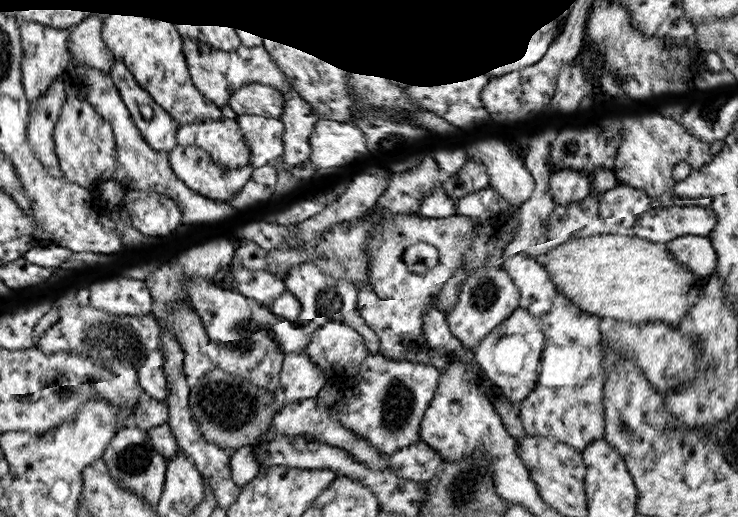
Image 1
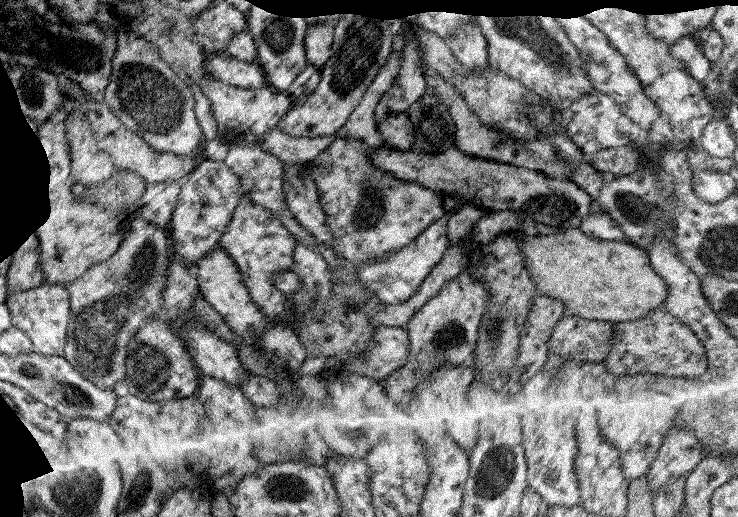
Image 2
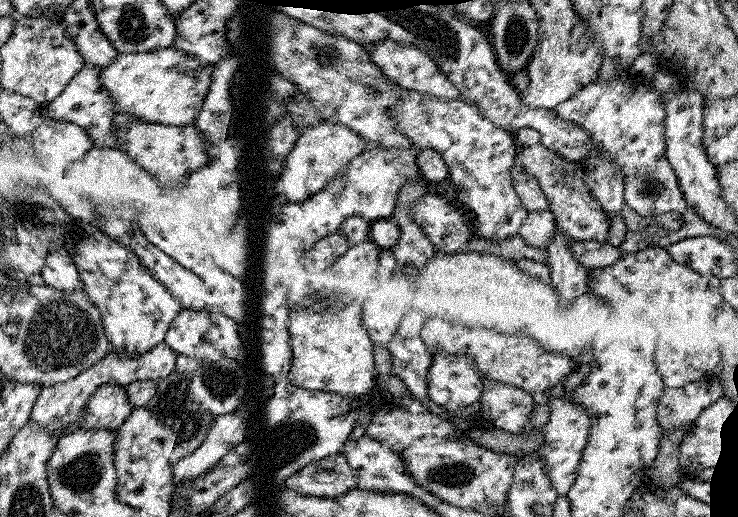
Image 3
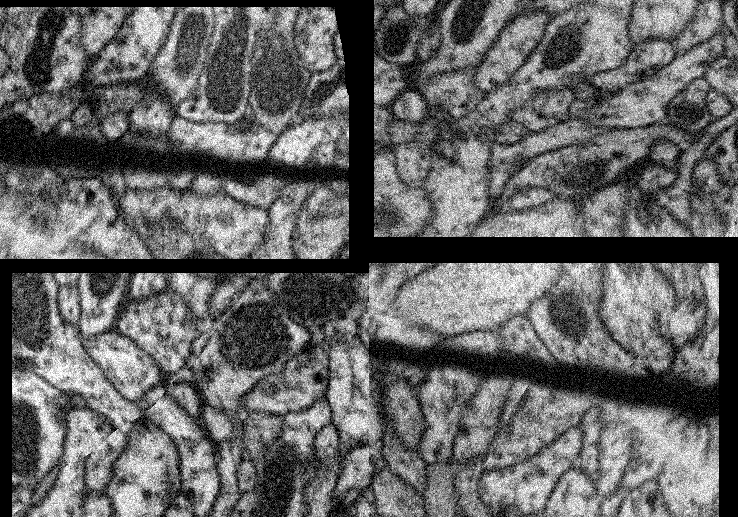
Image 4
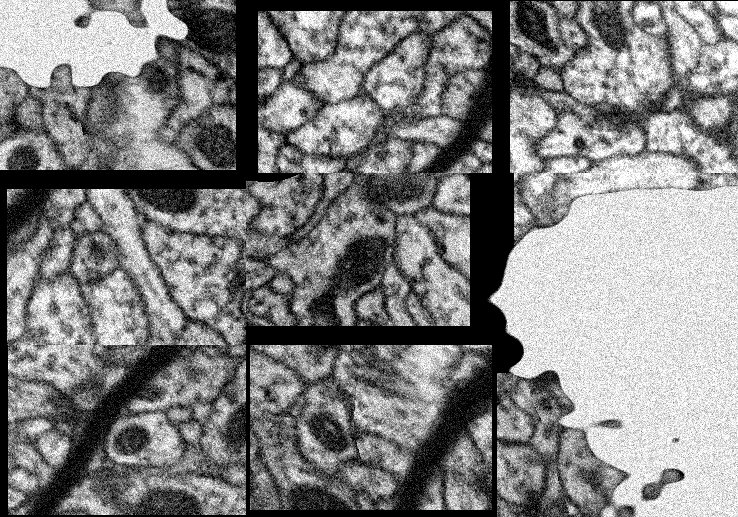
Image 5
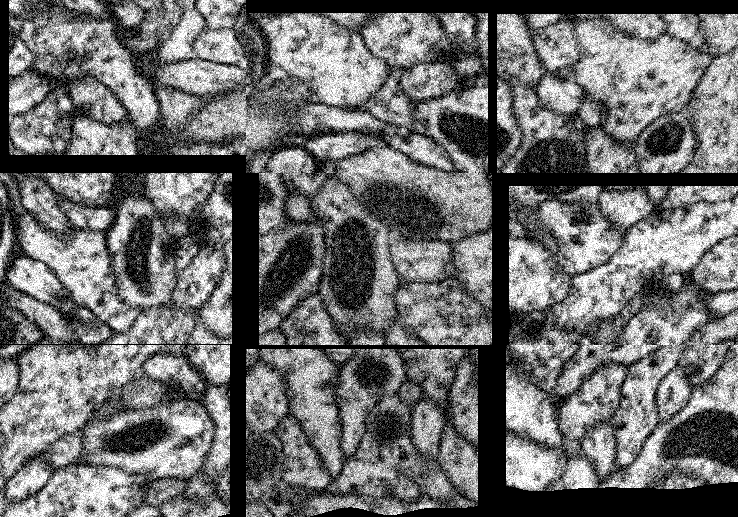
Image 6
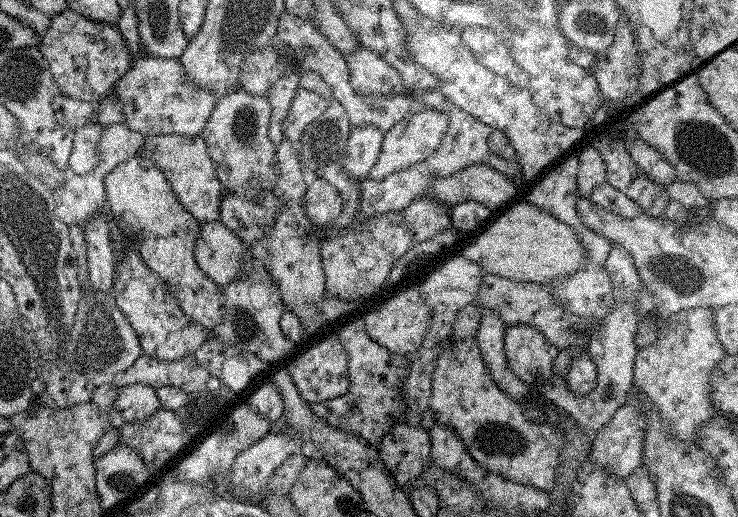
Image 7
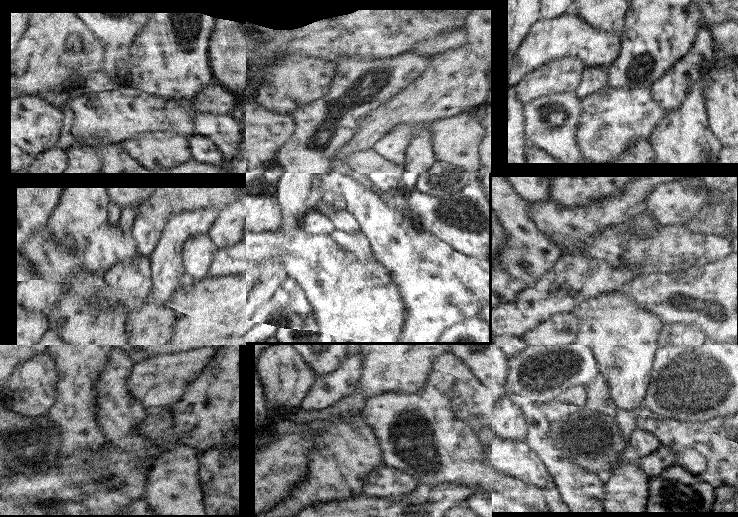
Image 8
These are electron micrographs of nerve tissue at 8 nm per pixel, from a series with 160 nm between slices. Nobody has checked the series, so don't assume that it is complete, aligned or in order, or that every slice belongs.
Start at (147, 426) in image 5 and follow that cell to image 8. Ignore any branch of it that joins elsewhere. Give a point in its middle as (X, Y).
(687, 340)

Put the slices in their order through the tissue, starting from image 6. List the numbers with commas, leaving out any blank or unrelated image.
6, 2, 4, 7, 3, 8, 1, 5

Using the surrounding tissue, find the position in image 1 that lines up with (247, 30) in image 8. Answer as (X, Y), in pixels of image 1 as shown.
(568, 46)

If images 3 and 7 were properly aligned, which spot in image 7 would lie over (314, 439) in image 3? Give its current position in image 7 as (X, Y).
(389, 404)

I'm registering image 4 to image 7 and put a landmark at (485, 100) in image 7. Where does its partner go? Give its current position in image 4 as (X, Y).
(532, 96)

